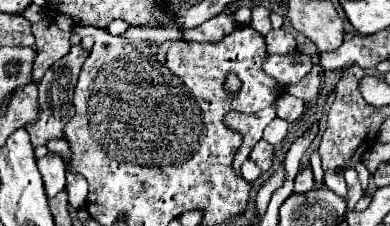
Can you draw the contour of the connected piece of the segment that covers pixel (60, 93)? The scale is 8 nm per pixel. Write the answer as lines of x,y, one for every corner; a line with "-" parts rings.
77,46
79,50
73,50
67,52
67,56
63,56
61,60
53,62
49,66
49,74
45,74
39,84
37,84
37,90
39,90
39,122
35,124
27,124
27,132
31,134
31,142
33,146
45,146
47,140
51,138
63,138
63,126
69,122
69,118
73,116
73,90
75,90
75,84
77,84
77,76
79,72
75,72
73,68
81,68
81,64
85,62
87,58
87,50

